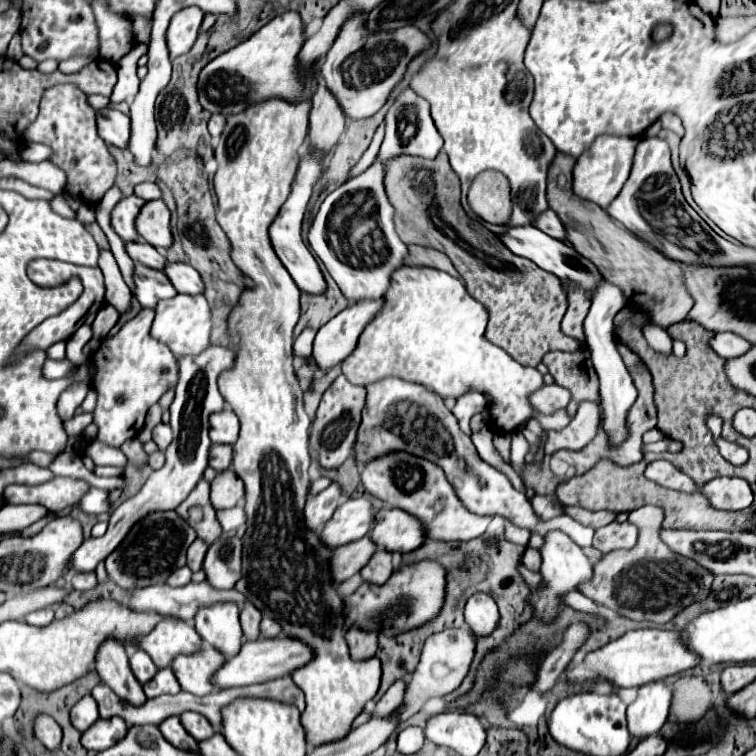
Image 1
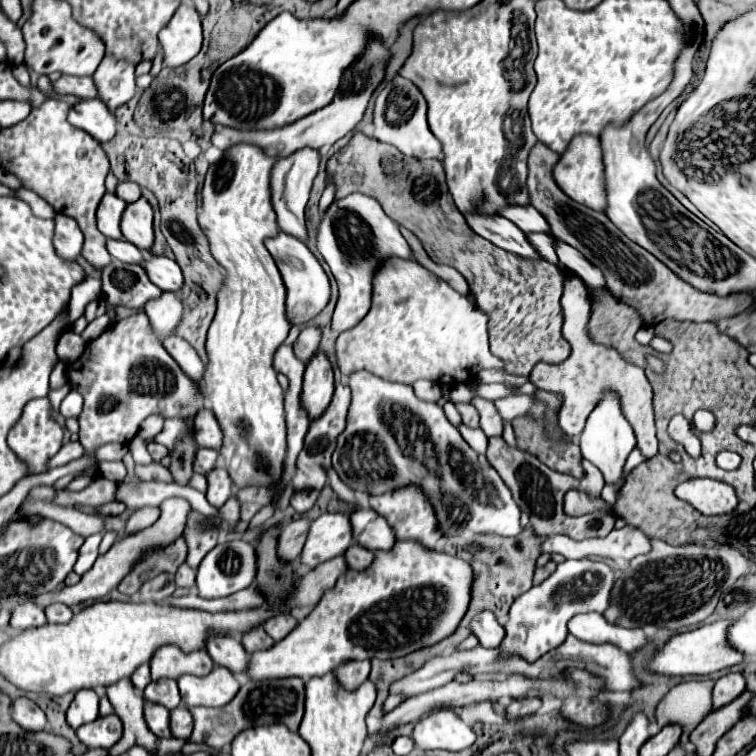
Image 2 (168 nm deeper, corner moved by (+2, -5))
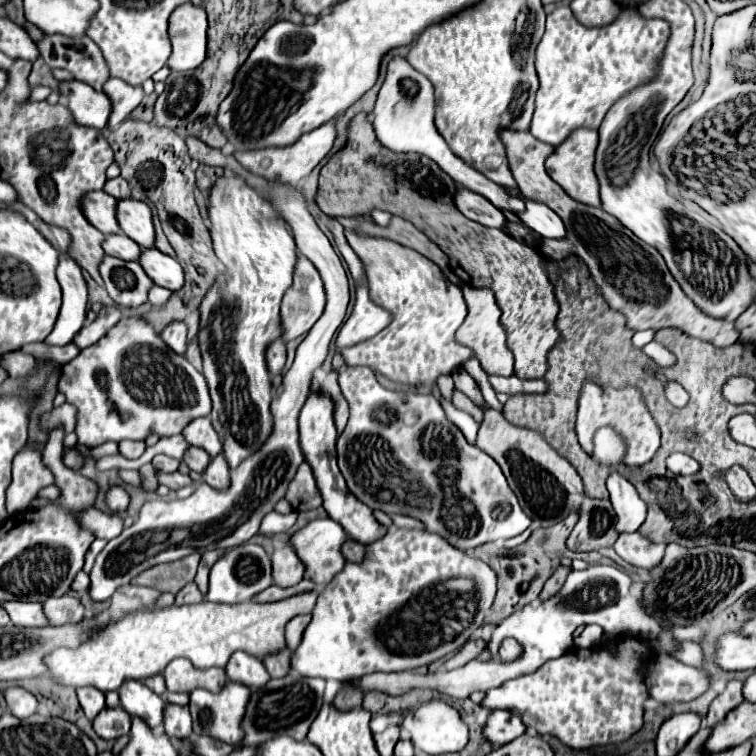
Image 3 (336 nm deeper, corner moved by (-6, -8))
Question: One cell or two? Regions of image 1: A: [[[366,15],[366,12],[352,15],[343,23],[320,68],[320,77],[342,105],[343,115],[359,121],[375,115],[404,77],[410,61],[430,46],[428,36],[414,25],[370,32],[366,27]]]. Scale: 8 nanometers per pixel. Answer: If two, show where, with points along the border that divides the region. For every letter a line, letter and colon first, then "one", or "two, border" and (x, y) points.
A: one

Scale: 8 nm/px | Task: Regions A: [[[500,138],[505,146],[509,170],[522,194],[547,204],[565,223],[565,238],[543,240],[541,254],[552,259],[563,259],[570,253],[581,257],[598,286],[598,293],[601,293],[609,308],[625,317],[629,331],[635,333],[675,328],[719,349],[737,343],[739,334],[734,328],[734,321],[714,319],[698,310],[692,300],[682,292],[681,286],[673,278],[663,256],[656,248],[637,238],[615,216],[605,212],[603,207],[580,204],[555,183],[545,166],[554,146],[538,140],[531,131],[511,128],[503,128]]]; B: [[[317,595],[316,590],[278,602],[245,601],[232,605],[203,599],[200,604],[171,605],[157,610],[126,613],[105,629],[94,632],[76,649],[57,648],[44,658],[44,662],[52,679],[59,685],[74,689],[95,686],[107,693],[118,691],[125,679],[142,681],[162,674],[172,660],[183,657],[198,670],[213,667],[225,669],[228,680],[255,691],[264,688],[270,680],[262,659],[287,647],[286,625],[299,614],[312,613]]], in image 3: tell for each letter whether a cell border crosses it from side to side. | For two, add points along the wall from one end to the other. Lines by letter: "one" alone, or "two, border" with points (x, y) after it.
A: one
B: two, border (261, 659), (245, 651), (237, 650), (228, 659), (226, 666), (223, 668)

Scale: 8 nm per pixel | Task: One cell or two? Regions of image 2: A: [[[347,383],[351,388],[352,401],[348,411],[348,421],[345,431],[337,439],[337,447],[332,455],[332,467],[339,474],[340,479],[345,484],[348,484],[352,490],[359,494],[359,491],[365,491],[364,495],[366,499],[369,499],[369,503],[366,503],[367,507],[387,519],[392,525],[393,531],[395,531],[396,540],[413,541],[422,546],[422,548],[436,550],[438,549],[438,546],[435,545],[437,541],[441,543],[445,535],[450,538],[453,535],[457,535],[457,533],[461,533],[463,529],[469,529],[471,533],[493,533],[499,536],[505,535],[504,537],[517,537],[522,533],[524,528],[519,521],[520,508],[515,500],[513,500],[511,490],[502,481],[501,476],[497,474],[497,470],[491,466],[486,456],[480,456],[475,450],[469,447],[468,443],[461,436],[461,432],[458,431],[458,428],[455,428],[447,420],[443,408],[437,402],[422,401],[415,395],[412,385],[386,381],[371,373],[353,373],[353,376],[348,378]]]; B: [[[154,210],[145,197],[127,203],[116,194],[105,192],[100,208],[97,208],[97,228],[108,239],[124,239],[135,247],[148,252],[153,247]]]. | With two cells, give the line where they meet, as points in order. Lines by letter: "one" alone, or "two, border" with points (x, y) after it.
A: two, border (366, 496), (415, 481), (427, 494), (445, 534)
B: two, border (128, 203), (120, 218), (120, 230), (124, 238)

